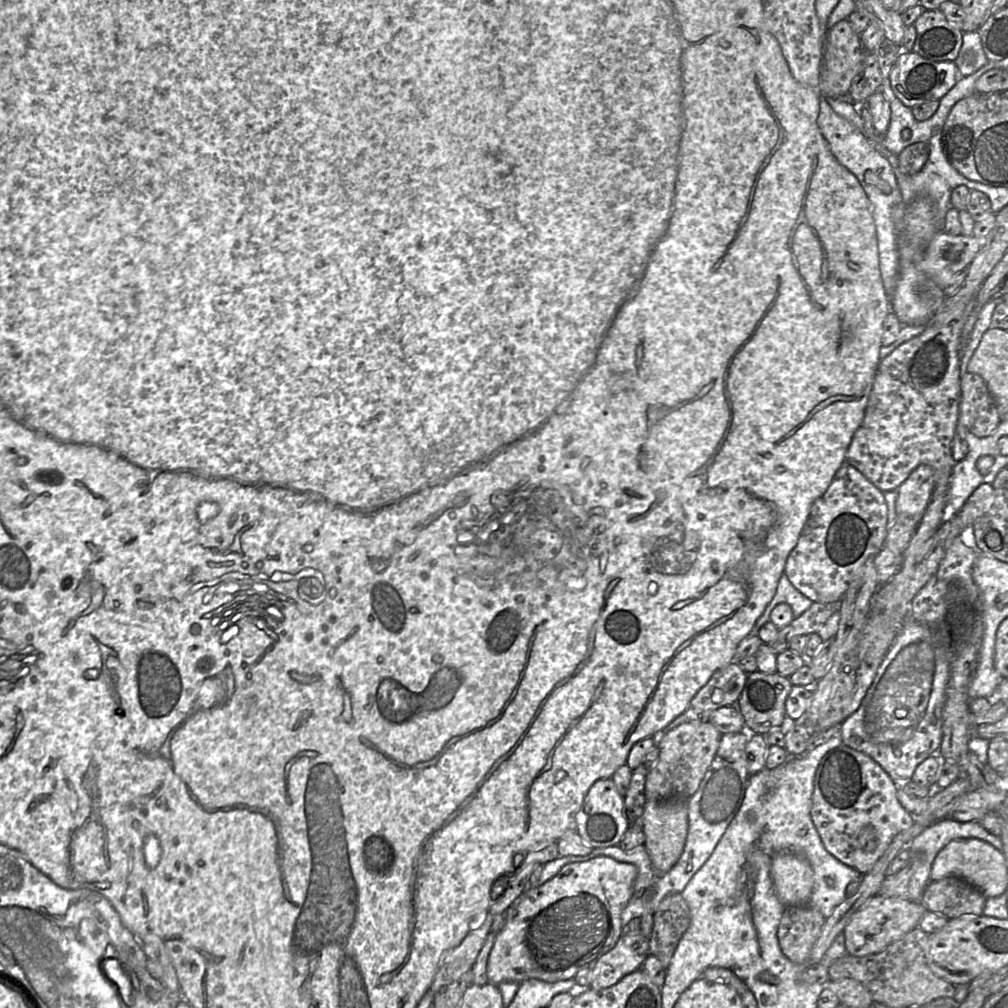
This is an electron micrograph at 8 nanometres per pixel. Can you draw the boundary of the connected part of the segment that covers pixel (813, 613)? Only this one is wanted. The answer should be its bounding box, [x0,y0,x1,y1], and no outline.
[767,601,841,655]

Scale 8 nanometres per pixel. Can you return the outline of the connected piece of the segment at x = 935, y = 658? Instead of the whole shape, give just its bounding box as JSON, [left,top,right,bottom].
[840,607,950,785]

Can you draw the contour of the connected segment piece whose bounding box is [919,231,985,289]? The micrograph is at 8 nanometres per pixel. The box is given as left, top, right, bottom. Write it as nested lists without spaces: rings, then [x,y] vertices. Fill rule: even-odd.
[[[939,231],[925,249],[919,268],[940,288],[952,284],[953,277],[968,268],[985,243],[974,235],[949,235]]]

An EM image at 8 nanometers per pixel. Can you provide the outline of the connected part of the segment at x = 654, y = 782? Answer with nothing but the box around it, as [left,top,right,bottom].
[646,722,722,801]

